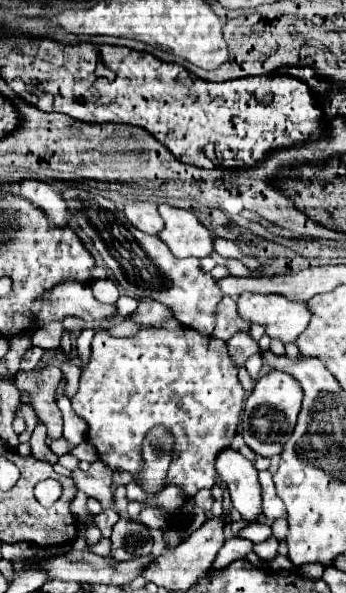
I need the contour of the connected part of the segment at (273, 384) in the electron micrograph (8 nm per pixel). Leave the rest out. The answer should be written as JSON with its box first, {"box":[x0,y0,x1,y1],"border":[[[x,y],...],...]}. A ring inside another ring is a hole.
{"box":[240,370,302,458],"border":[[[272,370],[270,374],[262,376],[256,382],[254,392],[246,400],[246,408],[244,408],[244,416],[242,416],[242,424],[240,424],[244,442],[258,456],[272,458],[272,456],[280,454],[296,426],[300,404],[302,404],[302,390],[300,390],[300,384],[290,374]]]}

